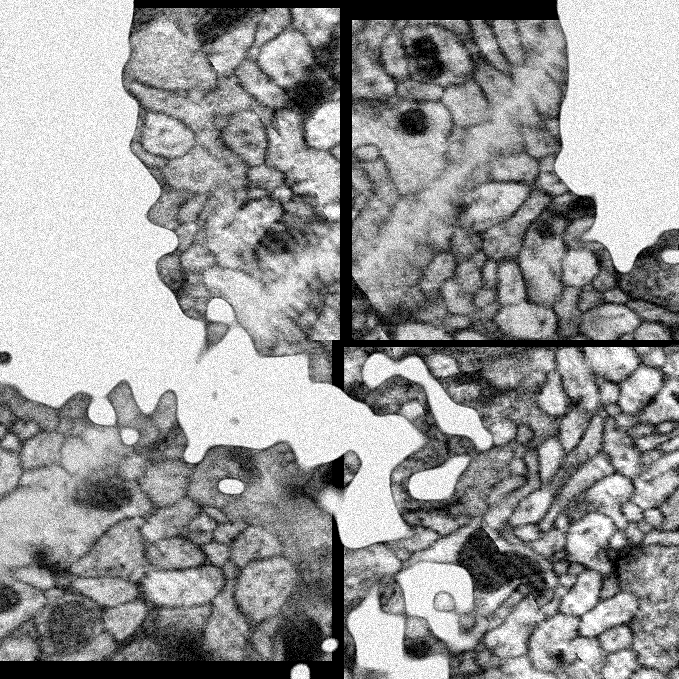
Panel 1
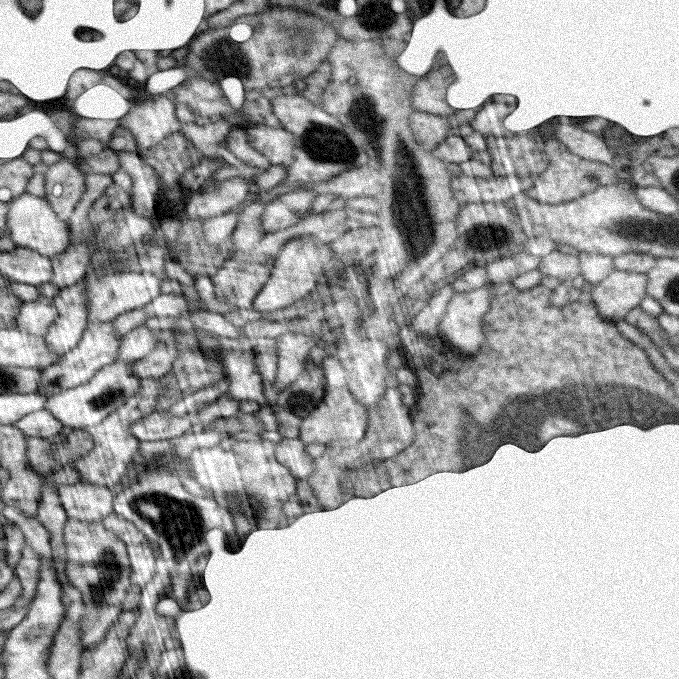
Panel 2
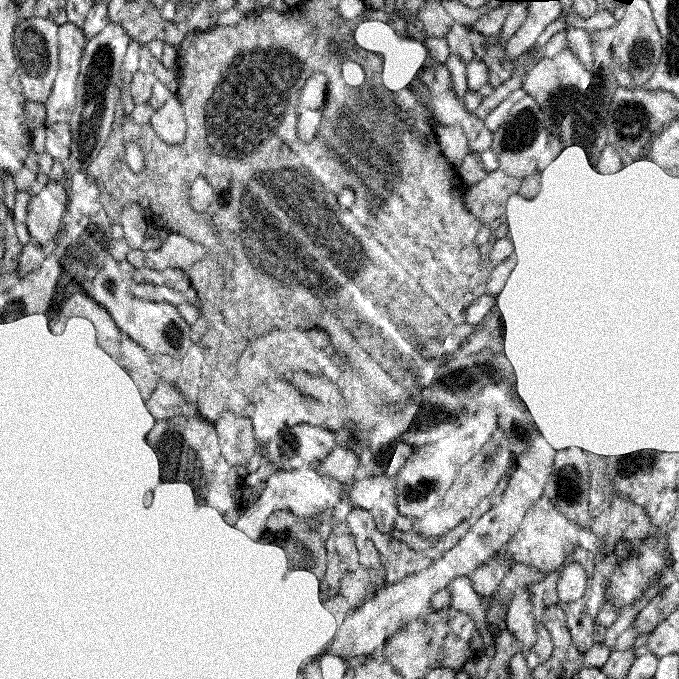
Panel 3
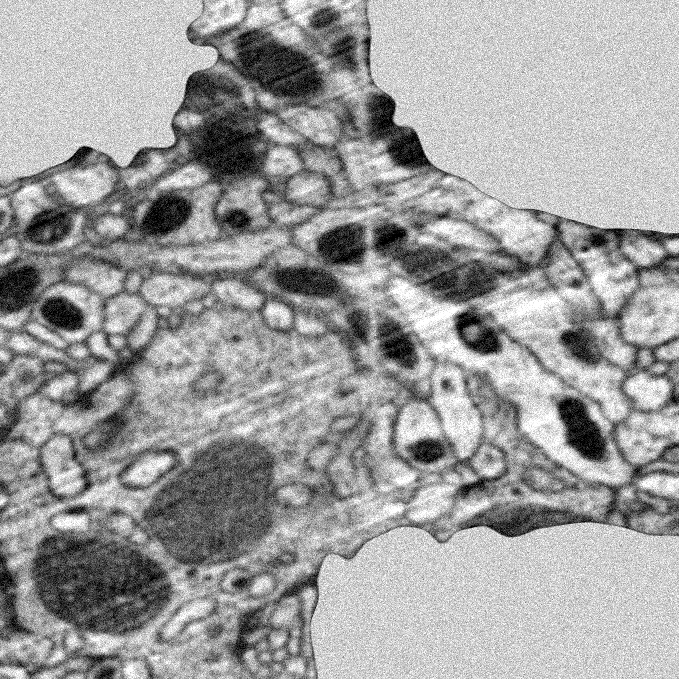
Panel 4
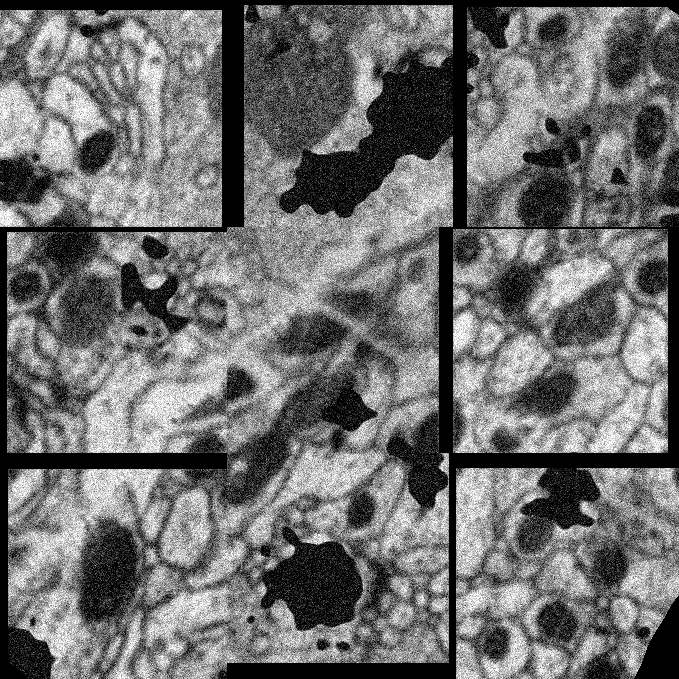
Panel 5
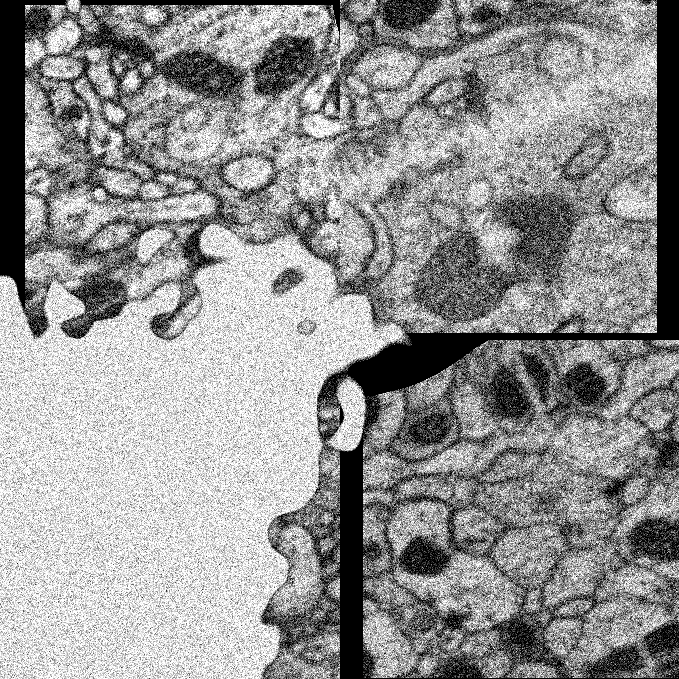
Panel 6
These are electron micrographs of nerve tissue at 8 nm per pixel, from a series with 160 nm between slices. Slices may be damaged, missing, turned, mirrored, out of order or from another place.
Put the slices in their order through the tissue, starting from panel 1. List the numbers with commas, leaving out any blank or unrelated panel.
1, 2, 3, 4, 5, 6

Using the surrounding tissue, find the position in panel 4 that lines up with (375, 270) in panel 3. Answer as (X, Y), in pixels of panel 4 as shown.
(231, 417)

